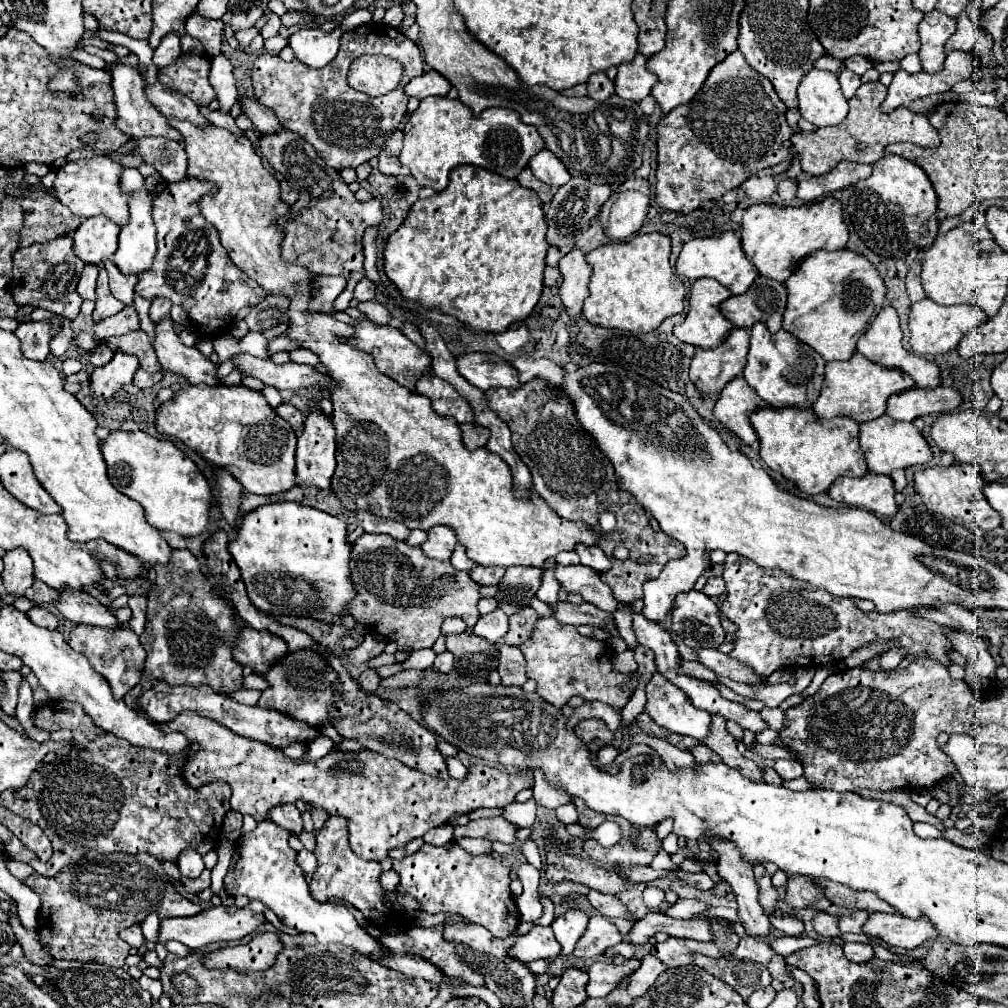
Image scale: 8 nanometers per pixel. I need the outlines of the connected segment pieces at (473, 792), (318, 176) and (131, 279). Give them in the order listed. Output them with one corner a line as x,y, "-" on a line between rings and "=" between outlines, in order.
183,712
175,720
163,722
157,726
161,728
163,734
181,732
189,744
195,744
195,742
199,744
199,750
189,752
187,760
181,768
181,778
185,780
185,784
189,788
199,788
199,786
219,782
219,780
227,782
233,790
231,808
235,812
253,816
255,822
263,822
267,818
271,806
287,804
287,802
293,804
295,800
303,798
305,802
311,802
315,808
323,808
329,814
345,816
349,820
351,850
365,860
377,860
377,862
385,860
389,850
401,848
407,842
411,842
413,838
421,838
431,828
447,824
451,816
469,814
477,808
503,808
513,802
517,792
521,792
523,788
533,788
533,774
529,770
519,770
515,774
509,774
509,772
497,770
497,768
475,764
475,766
471,766
465,780
459,782
455,778
449,778
449,782
447,782
447,780
427,776
415,768
409,768
399,760
383,758
381,754
367,750
367,748
361,748
357,752
329,752
327,756
323,756
317,762
293,762
291,758
283,756
281,750
265,746
263,742
257,742
257,740
241,738
217,722
213,722
209,718
201,718
201,714
197,714
197,712
=
281,130
281,134
275,134
273,138
261,136
261,152
267,162
299,192
299,200
291,206
293,222
281,222
285,230
283,258
287,262
307,266
313,274
345,274
347,288
333,302
335,312
345,312
355,284
365,276
363,234
369,226
381,224
381,202
375,198
369,202
357,202
339,172
329,168
313,146
291,130
=
105,260
103,262
107,274
109,274
109,288
111,288
111,294
125,302
125,304
133,304
133,294
135,294
135,284
137,284
137,276
131,274
131,276
125,276
117,270
117,266
111,262
111,260

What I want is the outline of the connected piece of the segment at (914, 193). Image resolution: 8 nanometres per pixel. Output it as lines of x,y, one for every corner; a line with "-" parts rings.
885,156
873,166
873,174
855,184
847,202
857,236
883,258
905,258
911,250
929,248
937,236
937,192
927,174
901,156

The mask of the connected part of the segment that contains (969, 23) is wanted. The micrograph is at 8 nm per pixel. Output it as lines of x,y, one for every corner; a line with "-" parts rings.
963,12
957,18
955,34
945,42
945,52
949,54
953,50
965,50
965,52
973,52
979,60
987,62
991,54
991,46
993,40
989,38
989,34
981,32
973,22
973,18
967,12

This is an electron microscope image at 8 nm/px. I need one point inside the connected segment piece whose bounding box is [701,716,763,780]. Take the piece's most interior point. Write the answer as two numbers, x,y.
719,740

